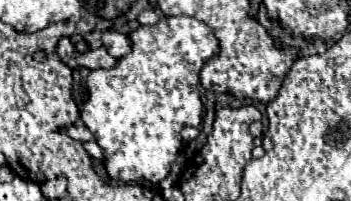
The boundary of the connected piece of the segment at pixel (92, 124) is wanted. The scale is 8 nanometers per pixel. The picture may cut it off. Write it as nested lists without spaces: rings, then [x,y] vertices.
[[[162,17],[152,27],[140,27],[130,33],[132,51],[118,59],[112,69],[94,69],[86,77],[88,101],[80,115],[86,127],[94,133],[98,145],[106,151],[106,171],[120,181],[152,181],[158,183],[170,173],[178,151],[182,149],[182,127],[200,127],[202,101],[198,93],[202,65],[218,53],[218,41],[208,25],[194,17]]]

